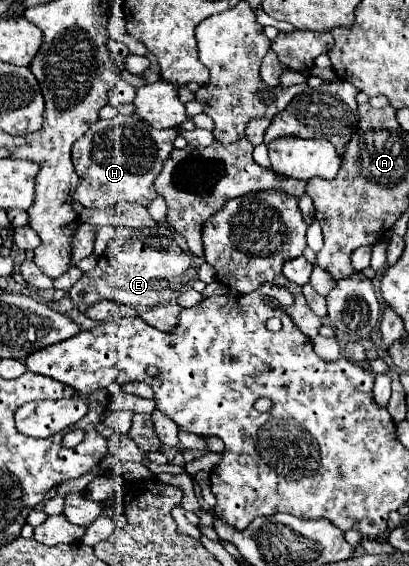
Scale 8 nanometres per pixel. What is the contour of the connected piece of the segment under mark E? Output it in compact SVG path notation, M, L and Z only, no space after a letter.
M157 224L153 228L121 228L99 256L97 266L85 272L79 282L73 284L69 298L77 306L91 306L101 300L117 300L123 306L145 312L155 306L175 304L181 290L195 280L195 274L197 266L193 256L179 246L175 232L169 226Z

